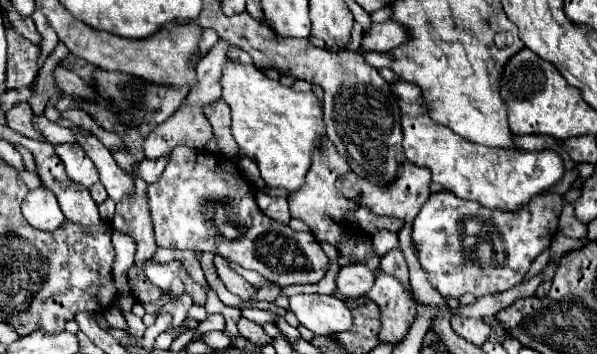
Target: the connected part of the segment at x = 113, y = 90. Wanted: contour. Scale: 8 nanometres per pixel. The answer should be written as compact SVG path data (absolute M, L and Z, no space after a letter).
M96 70L96 88L100 92L100 98L96 100L98 106L90 106L86 108L86 112L104 128L104 130L112 130L116 134L122 136L126 150L124 152L112 152L114 160L118 162L120 168L124 168L124 172L132 174L132 168L144 158L142 154L142 136L148 134L152 128L156 128L158 124L162 124L164 120L168 120L178 106L184 102L184 98L188 96L188 90L168 90L164 86L152 86L148 82L142 82L138 78L132 78L128 74L120 74L120 72L104 72L104 70Z

